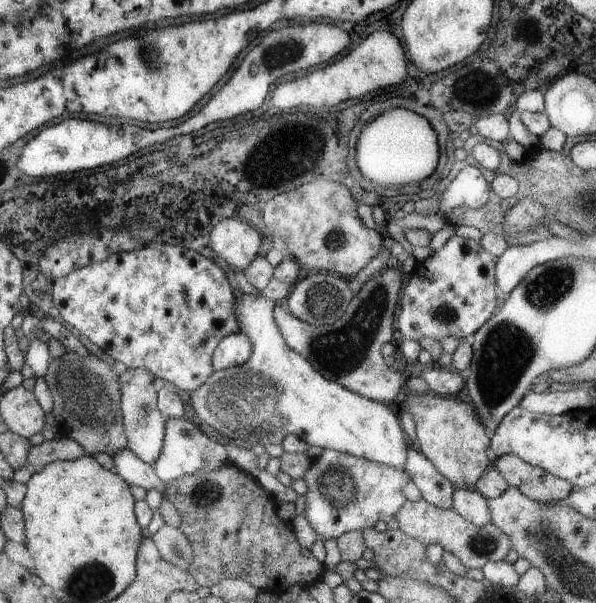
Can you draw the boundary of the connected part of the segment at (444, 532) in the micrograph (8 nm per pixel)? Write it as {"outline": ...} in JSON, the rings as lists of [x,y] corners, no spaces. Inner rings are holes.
{"outline":[[[424,499],[412,502],[406,501],[394,517],[398,521],[398,530],[404,536],[416,539],[420,544],[438,543],[444,552],[451,553],[466,570],[481,569],[487,562],[498,562],[504,559],[506,552],[511,549],[508,537],[492,523],[482,528],[475,527],[464,520],[453,509],[442,510],[433,507]]]}

